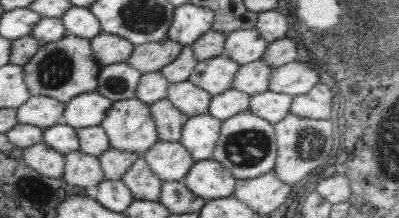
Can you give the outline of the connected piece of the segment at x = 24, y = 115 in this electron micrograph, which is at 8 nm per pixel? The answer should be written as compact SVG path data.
M31 95L22 106L16 109L17 121L45 129L62 120L66 105L67 103L49 96Z

